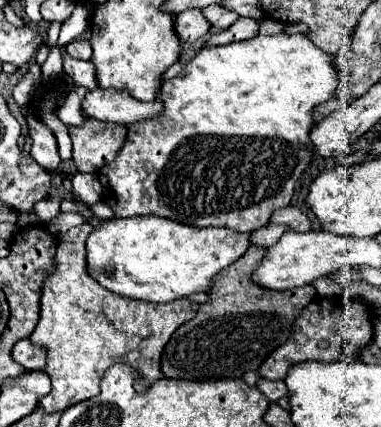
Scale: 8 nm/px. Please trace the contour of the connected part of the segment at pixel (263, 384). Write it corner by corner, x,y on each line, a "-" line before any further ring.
261,378
259,382
257,382
257,388
271,400
271,402
277,402
279,398
283,398
283,396
287,396
289,394
289,390
287,390
287,384
285,382
281,382
281,380
277,380
277,382
271,382
271,380
265,380
265,378

